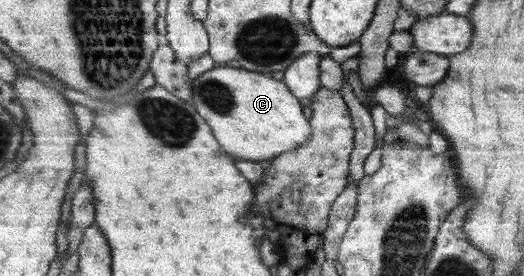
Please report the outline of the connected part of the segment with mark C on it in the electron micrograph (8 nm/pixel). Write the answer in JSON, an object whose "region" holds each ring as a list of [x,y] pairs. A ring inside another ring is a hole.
{"region":[[[218,67],[203,74],[194,82],[194,105],[199,112],[209,120],[213,126],[219,142],[225,150],[239,160],[249,162],[263,162],[274,160],[277,156],[297,150],[313,138],[313,125],[311,119],[305,114],[305,106],[301,99],[293,93],[293,89],[284,80],[277,80],[269,75],[253,72],[240,67]]]}

